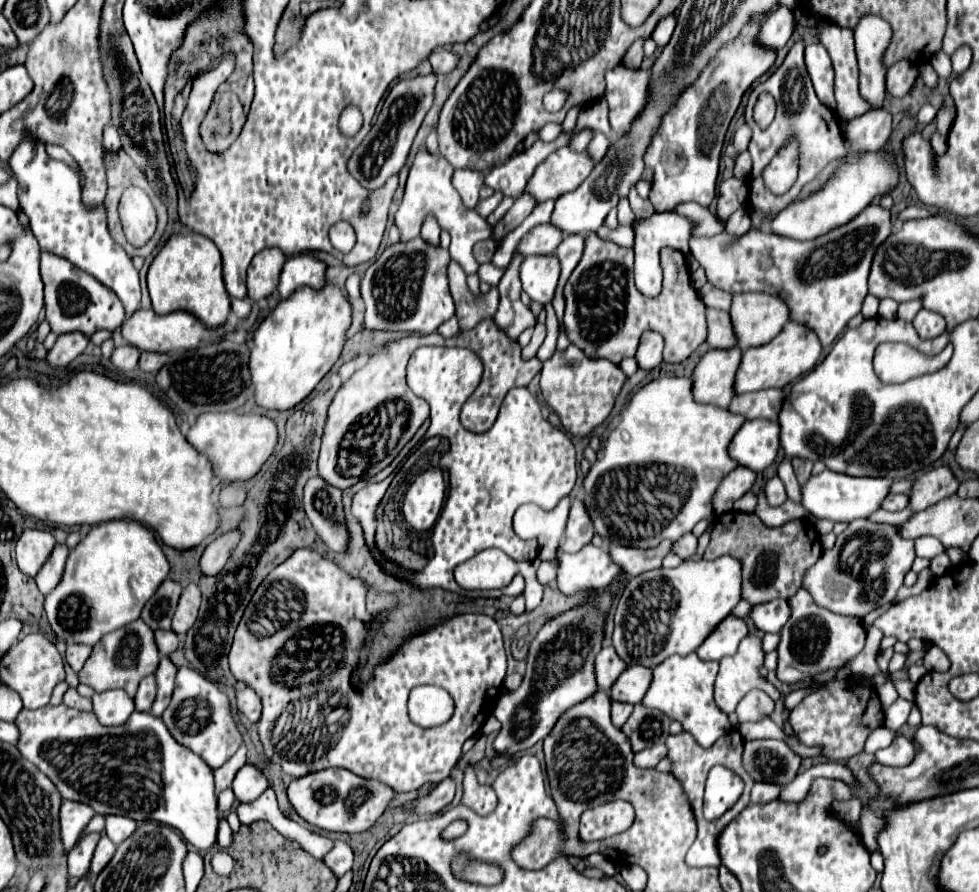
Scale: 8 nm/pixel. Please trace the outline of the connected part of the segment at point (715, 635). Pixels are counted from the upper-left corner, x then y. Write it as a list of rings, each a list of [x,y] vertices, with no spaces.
[[[727,616],[717,628],[707,636],[707,640],[697,648],[697,656],[701,660],[721,660],[725,656],[735,654],[739,642],[747,636],[745,620],[737,616]]]

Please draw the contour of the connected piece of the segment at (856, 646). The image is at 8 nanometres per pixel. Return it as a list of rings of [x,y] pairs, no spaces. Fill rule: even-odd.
[[[805,588],[789,598],[791,616],[779,632],[779,664],[777,664],[777,678],[787,684],[797,684],[815,678],[827,668],[839,668],[849,658],[855,658],[865,646],[865,628],[859,618],[837,616],[813,602]]]

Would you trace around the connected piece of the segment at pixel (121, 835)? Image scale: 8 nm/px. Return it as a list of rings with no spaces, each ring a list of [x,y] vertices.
[[[107,816],[105,830],[113,844],[121,844],[125,838],[129,838],[133,834],[135,828],[137,828],[135,820],[129,820],[125,816]]]

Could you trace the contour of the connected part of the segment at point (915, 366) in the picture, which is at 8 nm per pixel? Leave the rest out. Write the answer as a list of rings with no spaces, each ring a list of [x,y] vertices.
[[[883,343],[875,351],[875,372],[883,382],[905,382],[921,374],[941,370],[949,360],[953,345],[948,343],[937,356],[922,356],[914,348],[903,343]]]

